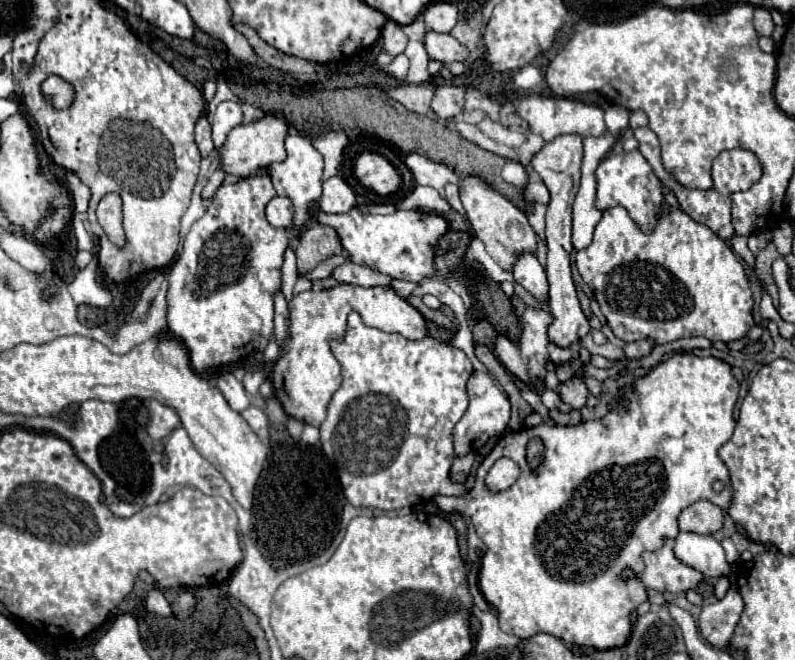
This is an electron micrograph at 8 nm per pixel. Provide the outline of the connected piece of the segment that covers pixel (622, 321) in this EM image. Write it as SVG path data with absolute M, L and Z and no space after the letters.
M616 206L606 210L602 220L596 224L592 244L584 252L576 252L576 268L594 292L612 332L624 342L654 338L660 344L666 344L688 336L704 336L710 342L732 342L744 338L754 326L754 300L744 264L736 262L730 246L710 228L694 222L678 208L670 208L670 214L660 218L660 224L652 234L640 232L624 208Z

